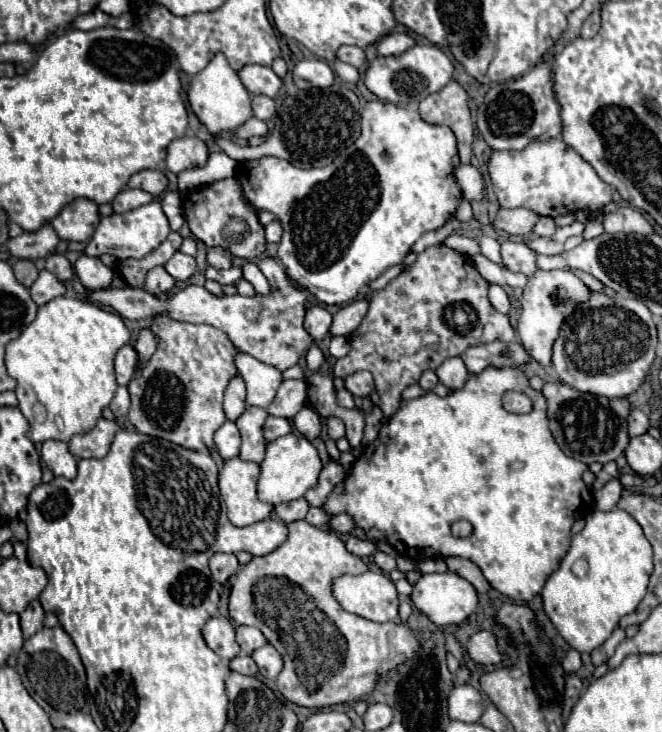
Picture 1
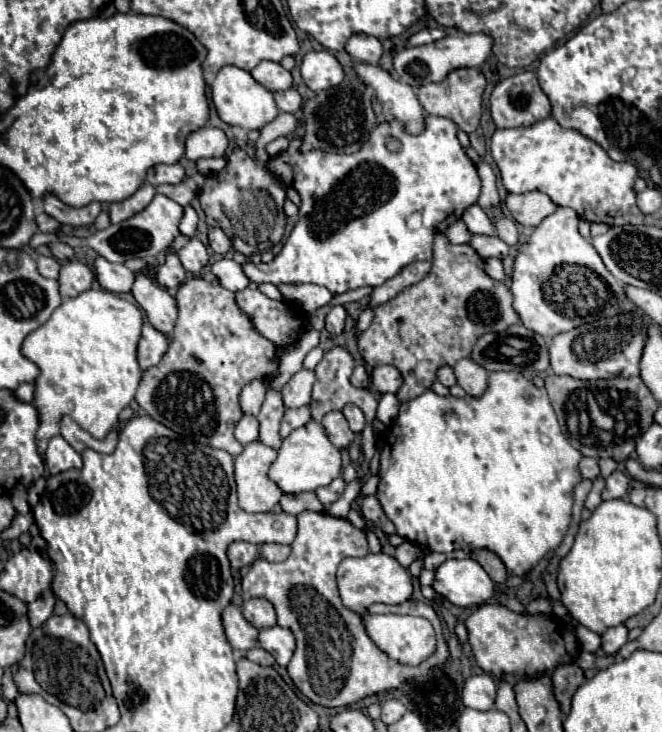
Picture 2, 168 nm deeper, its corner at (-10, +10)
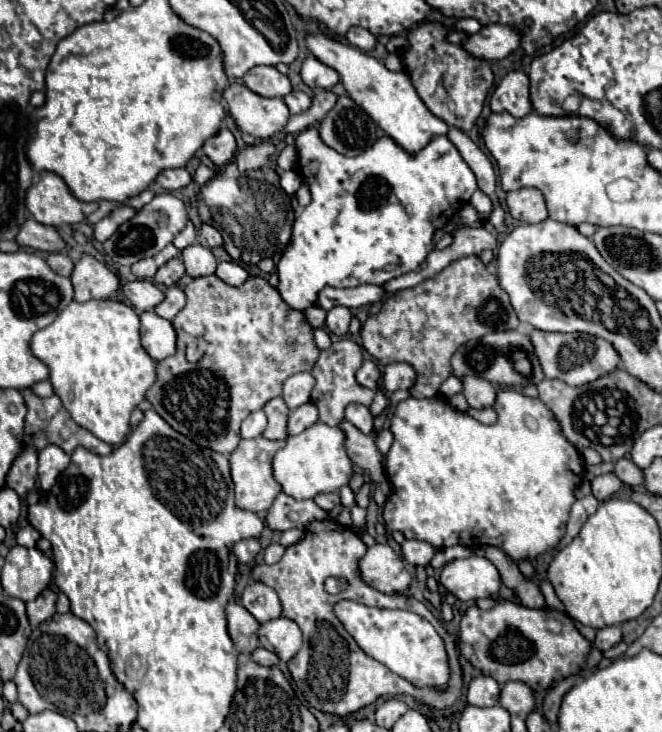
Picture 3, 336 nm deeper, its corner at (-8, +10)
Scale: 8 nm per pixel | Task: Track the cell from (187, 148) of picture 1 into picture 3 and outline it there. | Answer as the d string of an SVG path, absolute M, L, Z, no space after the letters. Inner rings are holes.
M220 126L218 134L214 134L212 138L208 138L202 144L202 152L216 164L216 166L224 166L234 158L236 152L236 140L232 136L232 132L226 126Z

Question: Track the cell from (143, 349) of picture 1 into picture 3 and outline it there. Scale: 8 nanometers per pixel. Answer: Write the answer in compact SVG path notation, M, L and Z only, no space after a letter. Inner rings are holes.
M172 286L172 288L166 288L164 290L164 300L154 308L154 312L166 320L172 320L186 304L186 298L184 298L184 292L180 290L180 286Z

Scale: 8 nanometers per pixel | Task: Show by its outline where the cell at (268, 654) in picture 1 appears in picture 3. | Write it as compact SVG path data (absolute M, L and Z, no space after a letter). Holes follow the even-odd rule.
M276 618L272 622L264 622L258 632L260 646L276 652L282 662L288 662L302 646L302 632L296 622L288 618Z

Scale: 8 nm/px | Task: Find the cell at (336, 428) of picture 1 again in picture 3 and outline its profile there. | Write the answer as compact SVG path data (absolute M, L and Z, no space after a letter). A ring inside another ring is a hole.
M348 404L346 406L346 420L352 422L358 430L362 430L364 434L372 434L372 416L370 410L366 406L360 404Z

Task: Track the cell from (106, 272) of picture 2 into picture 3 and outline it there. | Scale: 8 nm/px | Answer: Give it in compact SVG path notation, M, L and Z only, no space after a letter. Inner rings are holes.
M134 280L134 282L126 282L122 284L122 294L126 296L126 300L136 308L136 310L152 310L162 298L164 292L160 288L156 288L152 282L148 280Z

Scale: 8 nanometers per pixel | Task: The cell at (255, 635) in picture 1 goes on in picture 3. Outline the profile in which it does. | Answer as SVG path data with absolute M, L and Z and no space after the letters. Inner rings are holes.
M250 582L242 594L242 606L262 624L280 618L282 606L278 594L262 582Z

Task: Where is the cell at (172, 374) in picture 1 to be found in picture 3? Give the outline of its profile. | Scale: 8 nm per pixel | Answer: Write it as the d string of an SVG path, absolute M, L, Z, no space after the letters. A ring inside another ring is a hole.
M216 276L194 278L184 288L186 306L176 314L172 326L178 336L178 350L174 356L164 358L156 366L156 382L146 392L146 400L176 432L188 436L202 448L212 448L220 454L230 454L240 442L240 422L254 410L260 410L268 400L282 394L282 384L288 376L310 370L318 358L312 328L304 320L302 312L288 308L278 290L264 278L256 276L234 288ZM188 340L204 340L206 350L196 364L190 364L184 356Z

